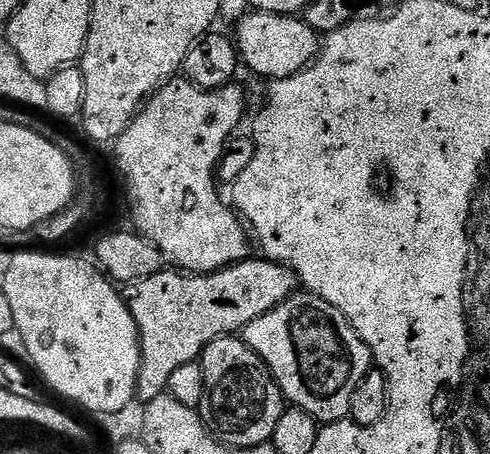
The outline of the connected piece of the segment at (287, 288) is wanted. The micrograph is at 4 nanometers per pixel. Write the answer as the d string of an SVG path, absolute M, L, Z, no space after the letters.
M247 257L209 275L163 269L133 284L128 302L142 346L137 402L145 405L167 394L166 386L174 370L201 360L202 350L212 341L245 332L256 317L276 309L278 303L295 294L297 283L298 274L292 269L271 259Z

